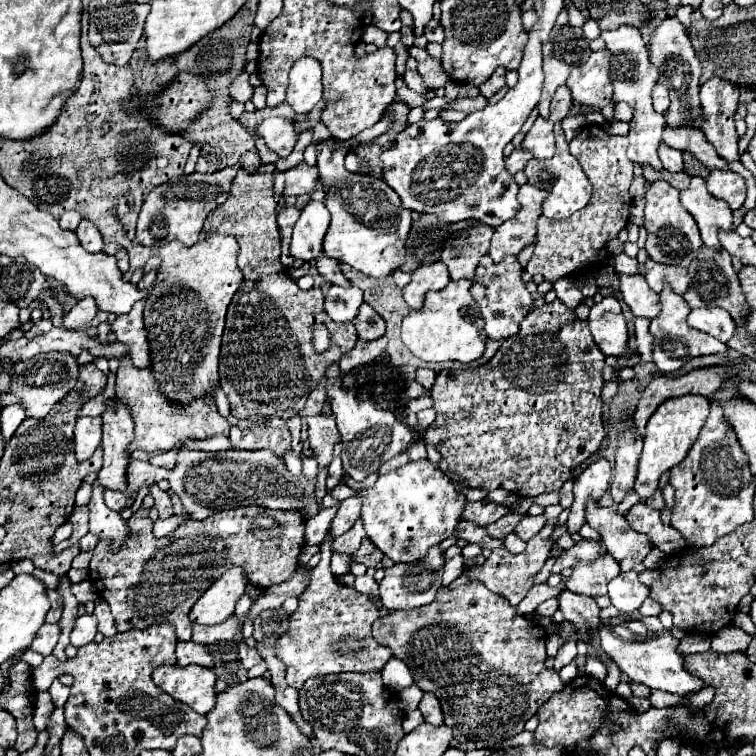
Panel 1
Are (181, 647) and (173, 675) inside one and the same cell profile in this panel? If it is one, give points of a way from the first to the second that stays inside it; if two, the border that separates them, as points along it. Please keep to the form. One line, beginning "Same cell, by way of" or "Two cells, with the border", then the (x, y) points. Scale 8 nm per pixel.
Two cells, with the border (177, 663), (183, 667), (189, 666), (190, 664), (195, 664), (211, 668)

